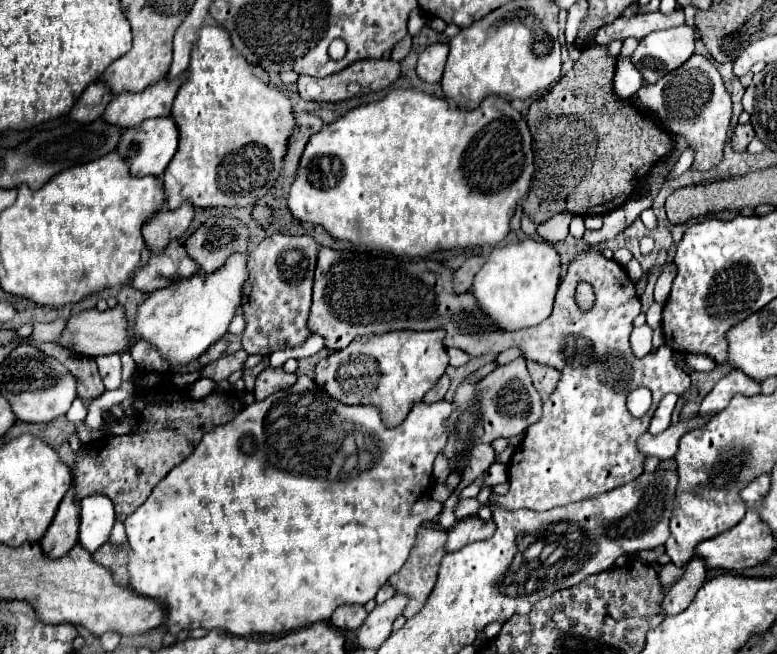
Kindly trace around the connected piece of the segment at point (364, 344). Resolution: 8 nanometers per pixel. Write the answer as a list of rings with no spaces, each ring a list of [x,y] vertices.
[[[444,330],[428,332],[386,332],[380,336],[362,336],[348,344],[348,348],[332,352],[316,366],[316,384],[332,398],[344,404],[372,404],[380,406],[386,426],[398,426],[410,408],[424,398],[424,394],[440,380],[448,366],[448,354],[442,344]]]

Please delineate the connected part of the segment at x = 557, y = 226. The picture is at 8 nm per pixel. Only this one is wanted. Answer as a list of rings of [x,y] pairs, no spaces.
[[[568,212],[556,214],[556,216],[550,218],[548,222],[536,226],[538,236],[544,238],[546,242],[552,242],[552,244],[554,244],[554,242],[562,242],[562,240],[568,236],[568,224],[570,224],[572,218],[574,218],[574,214],[568,214]]]

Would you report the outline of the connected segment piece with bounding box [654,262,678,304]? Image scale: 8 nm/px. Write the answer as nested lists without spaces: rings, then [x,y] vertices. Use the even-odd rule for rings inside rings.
[[[672,262],[672,264],[666,264],[664,266],[664,270],[662,270],[662,274],[660,274],[660,278],[658,278],[658,282],[656,282],[656,288],[654,288],[654,300],[658,302],[658,304],[664,304],[666,302],[666,298],[668,298],[668,294],[670,294],[670,288],[672,288],[672,282],[674,282],[674,278],[676,278],[676,264]]]

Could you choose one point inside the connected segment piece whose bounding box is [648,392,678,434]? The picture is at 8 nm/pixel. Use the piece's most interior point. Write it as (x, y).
(661, 420)

